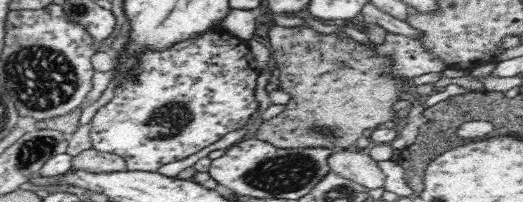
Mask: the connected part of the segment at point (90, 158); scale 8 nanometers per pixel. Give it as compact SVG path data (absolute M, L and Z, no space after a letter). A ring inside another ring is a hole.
M90 148L72 157L71 170L86 170L94 174L125 172L126 163L120 156Z

